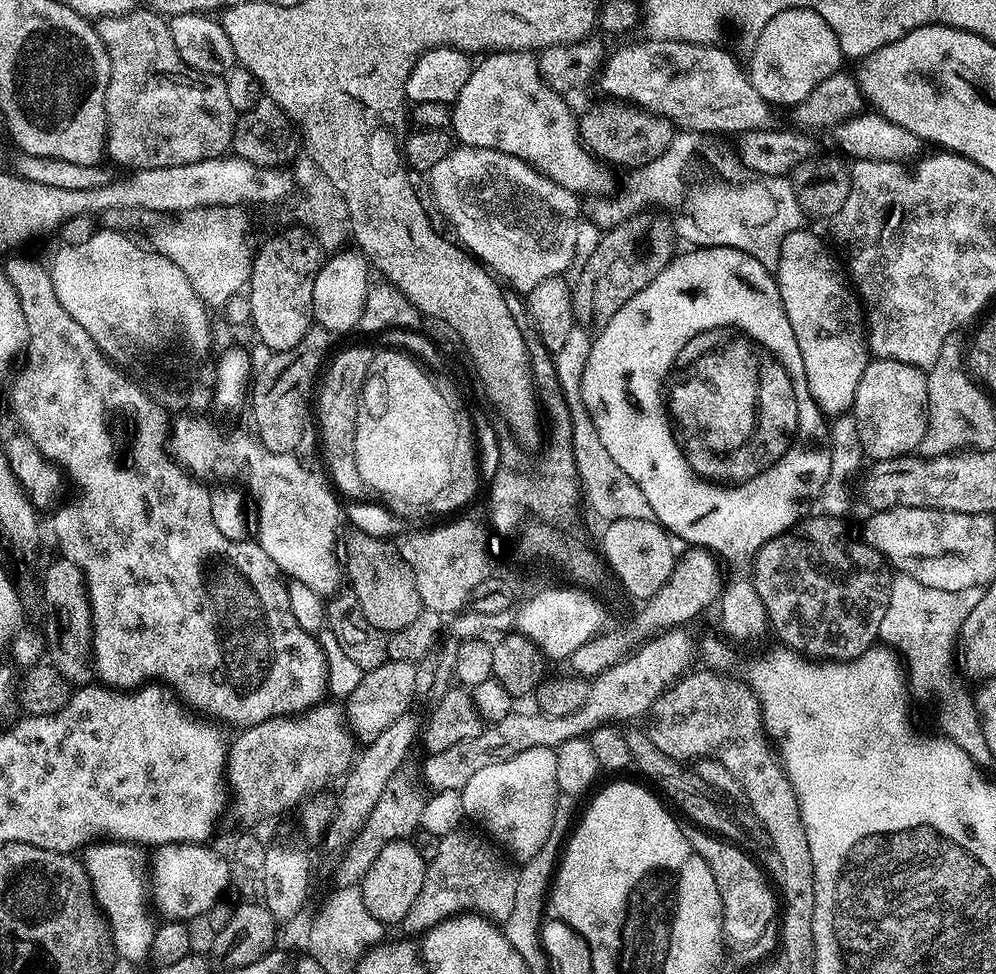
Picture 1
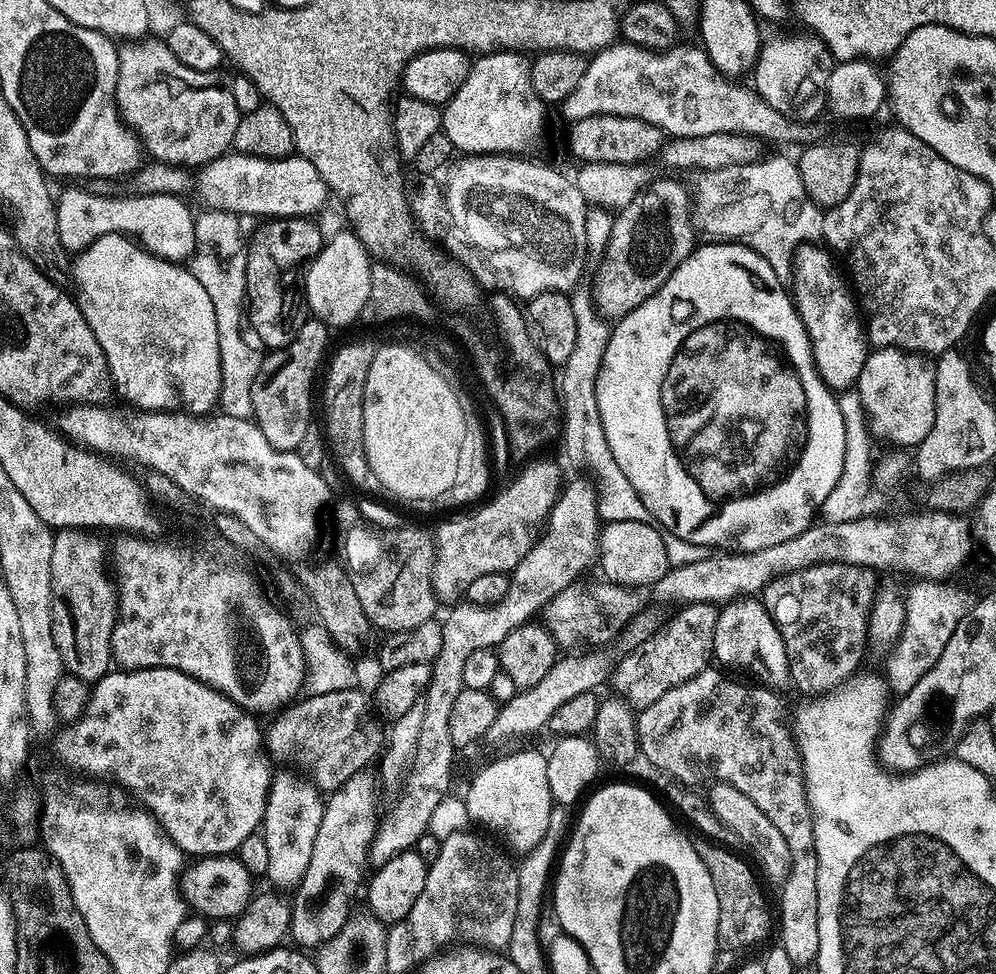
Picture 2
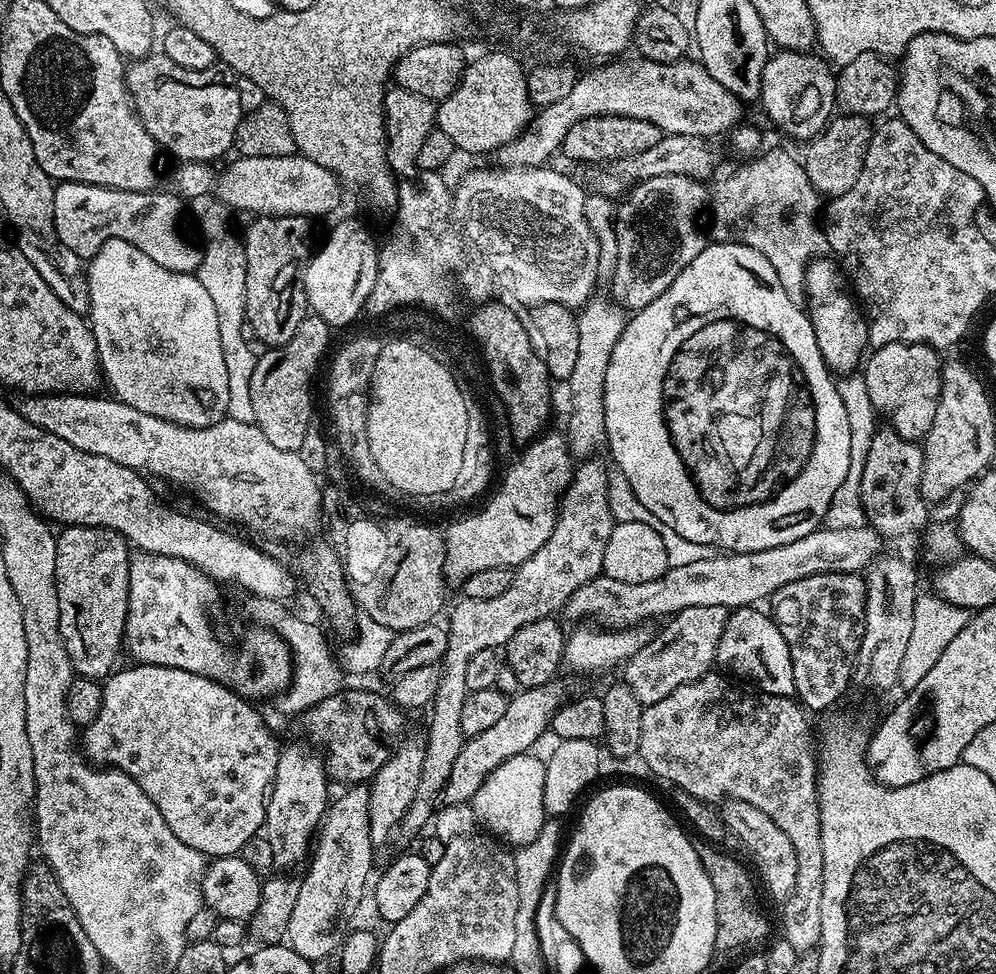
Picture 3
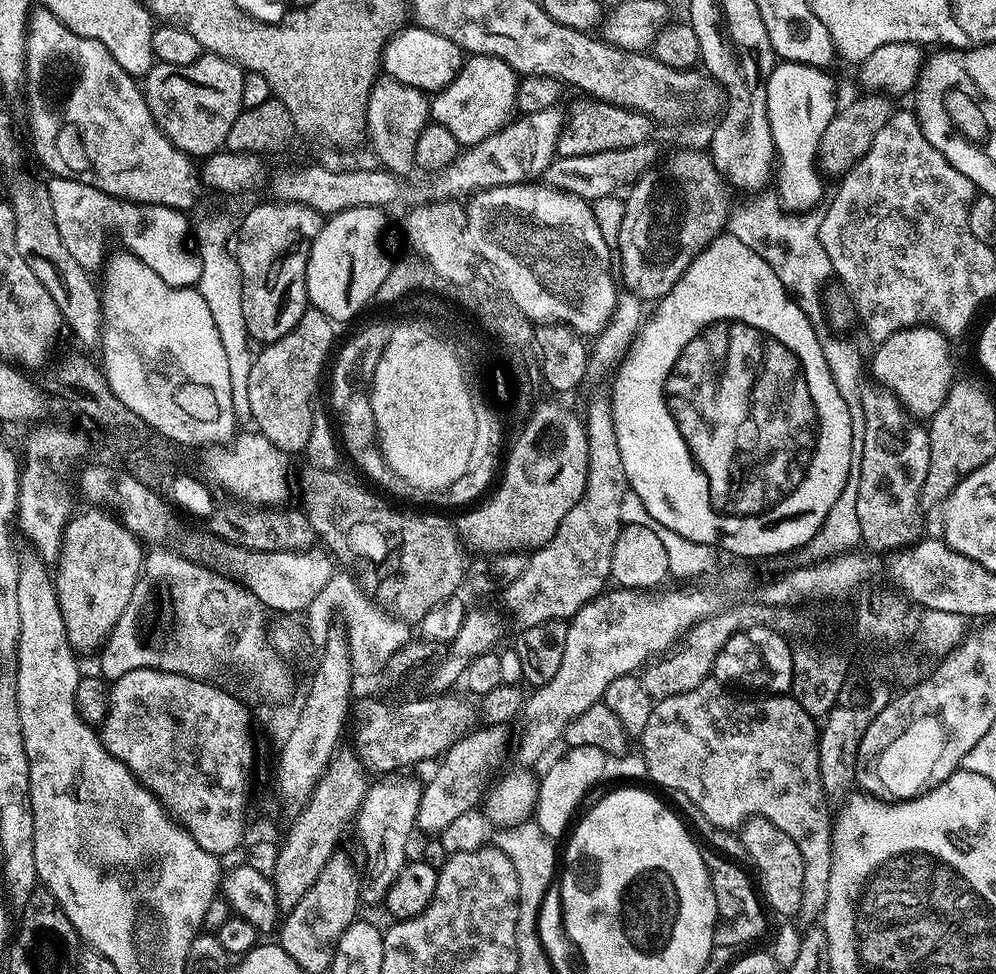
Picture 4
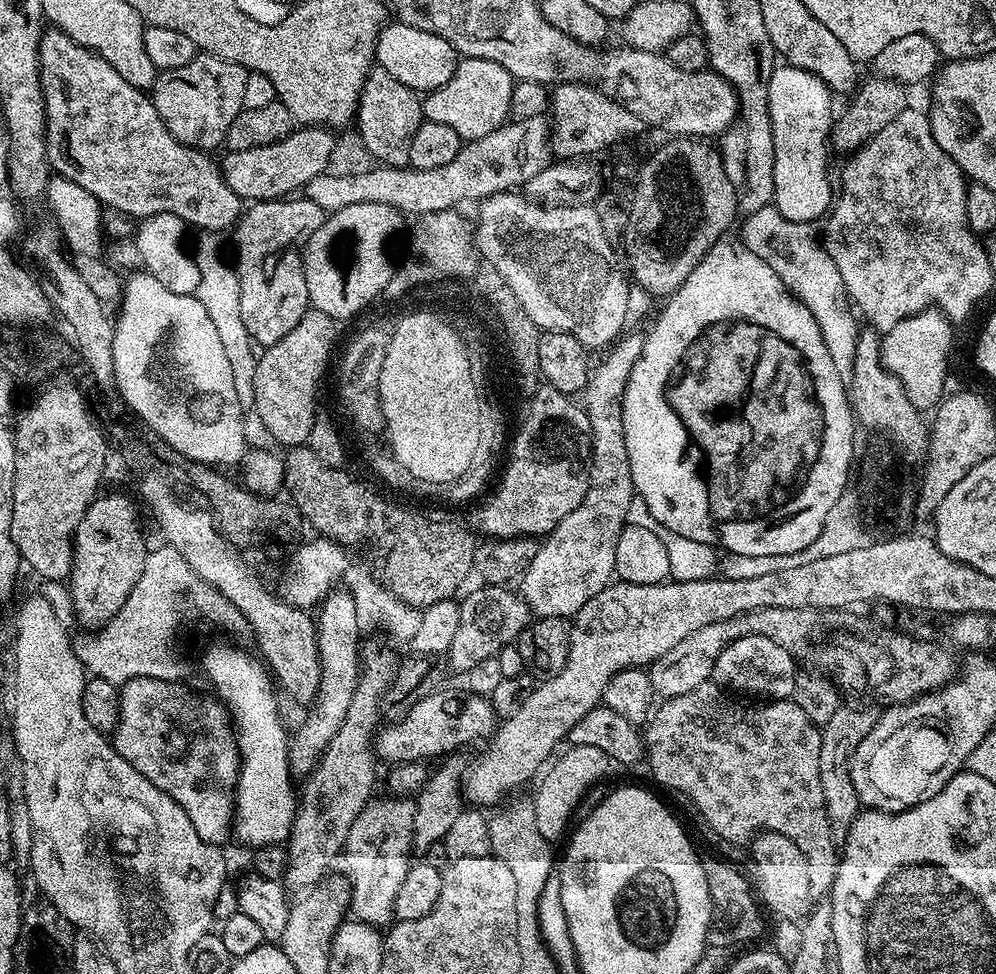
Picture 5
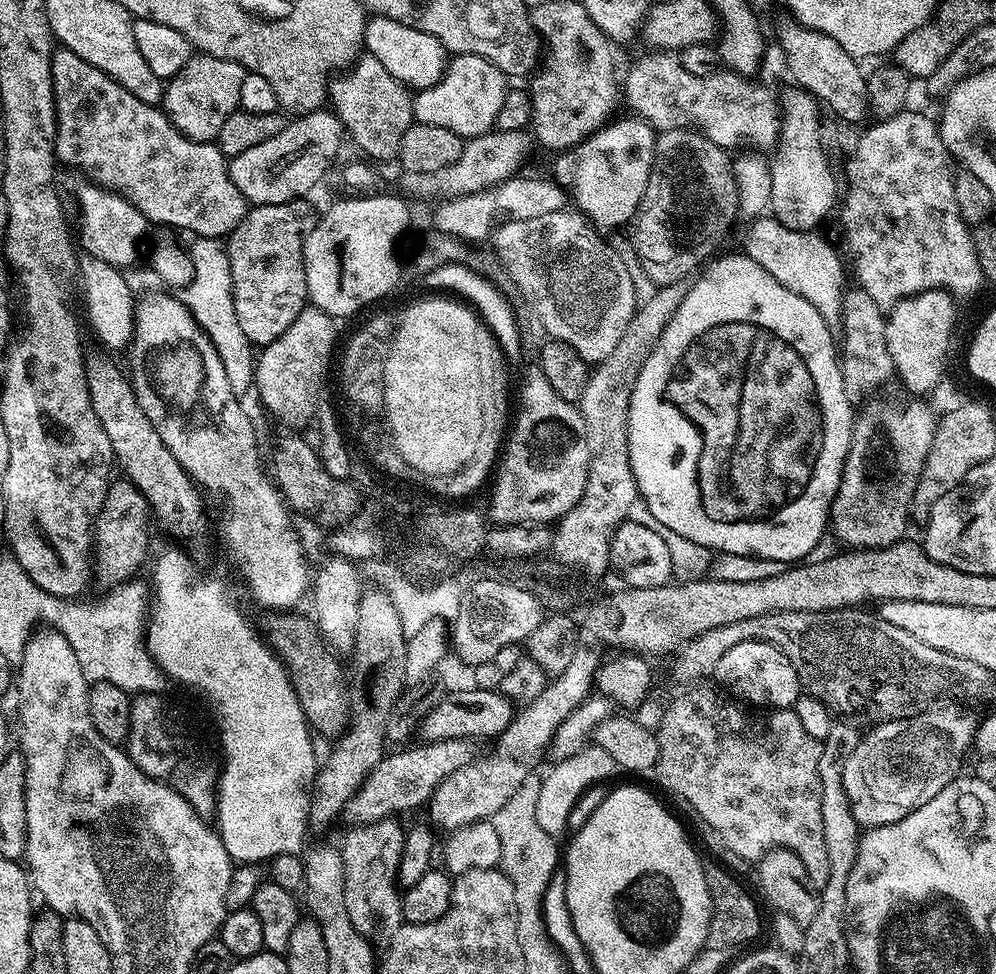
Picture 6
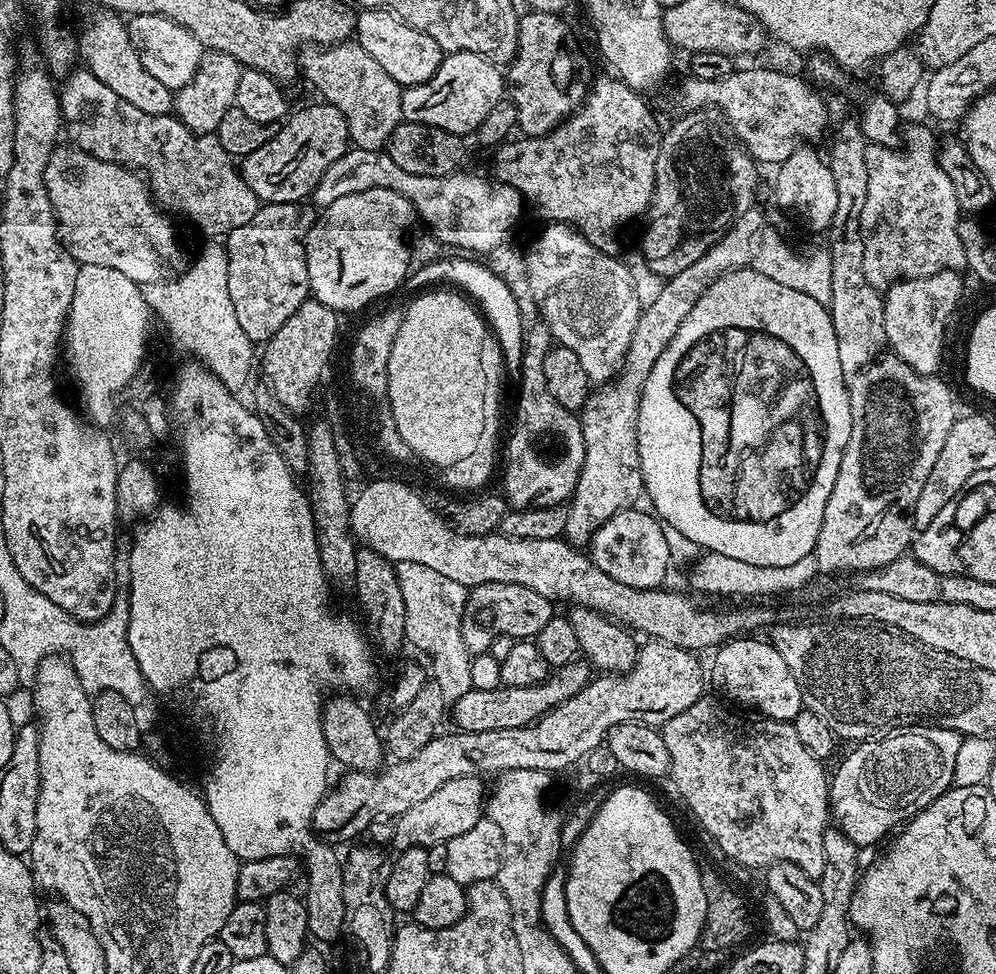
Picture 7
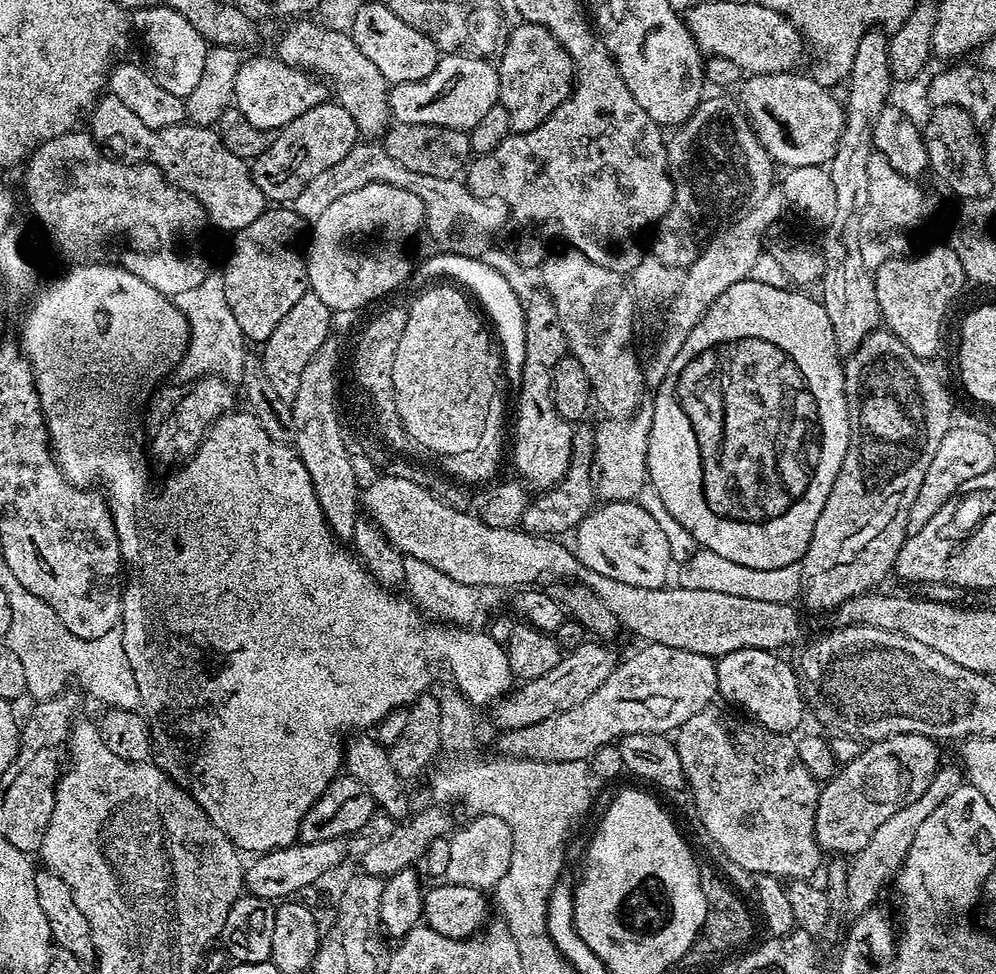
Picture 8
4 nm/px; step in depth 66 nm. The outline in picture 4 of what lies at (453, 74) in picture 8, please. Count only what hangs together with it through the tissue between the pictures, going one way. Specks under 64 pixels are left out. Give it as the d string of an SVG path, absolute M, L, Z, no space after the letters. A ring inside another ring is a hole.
M469 55L454 82L431 97L431 119L446 126L462 146L478 144L513 119L517 79L517 72L498 58Z

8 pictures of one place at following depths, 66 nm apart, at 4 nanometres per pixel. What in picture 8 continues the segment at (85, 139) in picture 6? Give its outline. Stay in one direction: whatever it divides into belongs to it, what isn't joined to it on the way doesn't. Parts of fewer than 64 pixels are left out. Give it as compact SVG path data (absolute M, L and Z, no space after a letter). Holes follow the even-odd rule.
M111 94L101 95L90 109L90 120L91 116L90 135L101 149L128 162L143 162L158 166L173 186L193 196L204 207L204 214L213 229L221 228L222 231L228 232L227 234L235 234L250 226L254 218L264 213L266 201L262 190L258 190L254 182L249 161L238 158L238 154L230 154L230 150L226 150L226 142L222 142L215 127L185 122L169 128L151 128L142 123L123 102L118 102L118 98Z

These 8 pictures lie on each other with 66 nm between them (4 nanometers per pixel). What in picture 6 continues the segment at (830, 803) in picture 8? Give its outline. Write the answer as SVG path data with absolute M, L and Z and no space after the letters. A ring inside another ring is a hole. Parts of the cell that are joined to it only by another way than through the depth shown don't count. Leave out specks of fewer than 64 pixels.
M933 706L925 711L920 712L916 716L907 716L901 720L887 720L884 724L877 724L871 730L865 731L861 735L858 746L851 749L844 757L844 773L842 774L842 782L846 790L846 798L850 802L850 810L856 823L860 825L861 829L867 830L869 828L881 828L887 824L898 822L902 818L906 818L914 810L918 810L922 806L926 806L926 802L930 802L930 798L934 798L934 794L938 794L938 790L942 790L952 780L957 779L958 773L961 771L960 759L964 756L964 751L967 748L973 747L976 739L977 717L972 717L970 713L963 712L960 706Z

